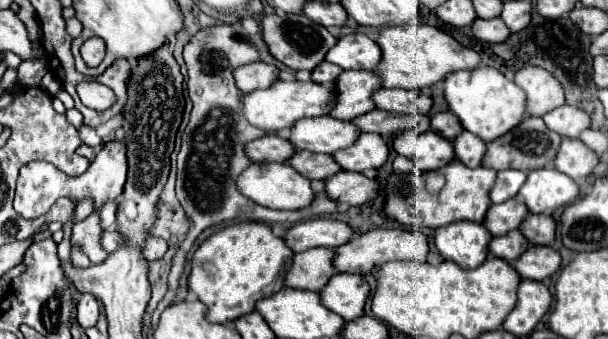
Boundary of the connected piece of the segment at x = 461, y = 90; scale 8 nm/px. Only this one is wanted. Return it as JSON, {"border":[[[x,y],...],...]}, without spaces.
{"border":[[[483,65],[447,75],[445,101],[449,105],[449,111],[459,117],[463,129],[475,133],[483,141],[505,135],[507,131],[511,131],[511,127],[515,127],[521,119],[527,117],[523,91],[513,81],[509,81],[501,71]]]}

